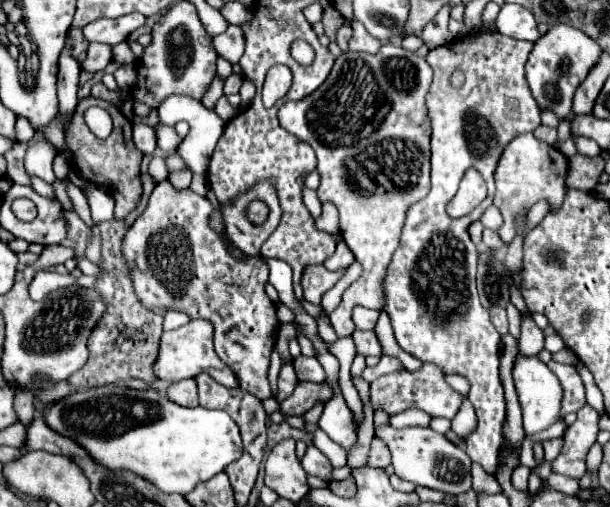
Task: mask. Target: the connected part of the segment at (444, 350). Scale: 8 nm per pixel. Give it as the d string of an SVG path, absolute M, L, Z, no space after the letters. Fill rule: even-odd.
M484 31L484 33L476 33L476 39L472 39L472 37L460 37L460 39L456 39L456 41L450 43L450 45L440 45L440 47L436 47L436 49L430 49L430 53L426 55L426 61L428 61L430 67L434 69L434 81L432 81L432 87L430 87L430 91L428 91L428 95L426 95L426 103L428 103L428 109L430 109L430 115L432 115L432 189L430 189L430 193L428 193L420 203L416 203L416 205L412 205L412 207L408 209L406 223L404 223L404 229L402 229L400 247L396 249L396 253L394 253L394 257L392 257L392 263L390 263L390 267L388 267L388 275L386 275L386 279L384 279L384 287L386 287L386 305L384 305L384 309L386 309L388 315L390 315L390 323L392 323L392 327L394 327L394 335L396 335L398 345L400 345L406 353L414 355L416 359L420 359L420 361L424 361L424 363L434 363L434 365L438 365L444 373L456 373L456 375L462 375L462 377L466 377L466 379L470 381L470 393L468 393L468 397L470 397L470 401L472 401L472 405L474 405L474 409L476 409L478 425L476 425L476 429L466 437L466 453L468 453L468 457L470 457L472 461L480 463L490 475L496 475L496 471L500 469L500 465L502 465L502 451L504 451L504 433L502 433L502 427L504 427L504 421L506 421L506 401L504 401L504 387L502 387L502 381L500 381L500 347L502 347L502 335L496 331L496 327L494 327L492 321L490 321L488 311L486 311L486 309L480 305L480 301L478 301L478 291L476 291L476 253L478 253L478 251L476 251L474 243L472 243L470 237L468 237L468 225L470 225L472 221L476 221L476 219L484 213L484 209L488 209L488 207L492 205L492 197L494 197L494 169L496 169L496 161L500 159L502 149L504 149L516 135L526 133L526 131L534 131L534 129L540 125L540 109L538 109L534 97L530 95L528 83L526 83L526 79L524 79L524 63L526 63L528 59L532 47L534 47L534 43L524 43L524 41L518 41L518 39L508 39L506 35L502 35L501 33L498 33L498 31ZM456 72L461 72L464 76L464 82L460 86L450 85L450 81L448 81L448 79ZM468 167L476 167L476 169L482 173L482 177L484 177L486 183L488 183L488 197L486 197L486 199L484 199L470 215L460 217L460 219L452 219L452 217L448 217L448 213L446 213L446 205L448 205L448 201L456 195L458 183L460 183L460 179L462 179L462 175L464 175L464 171L466 171Z

